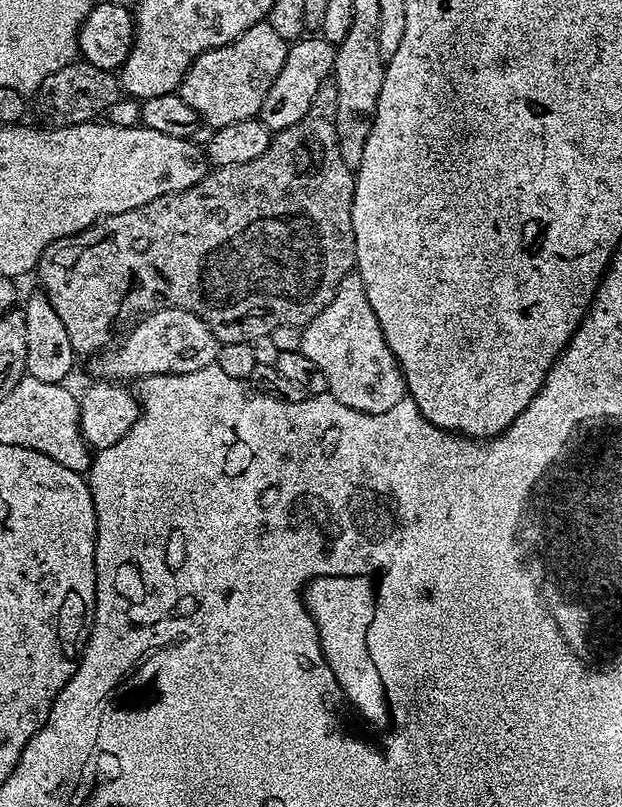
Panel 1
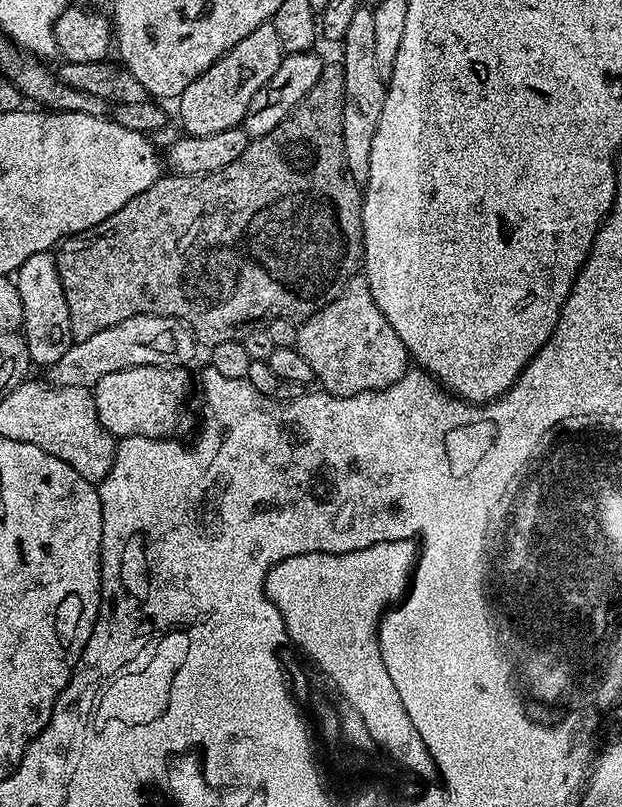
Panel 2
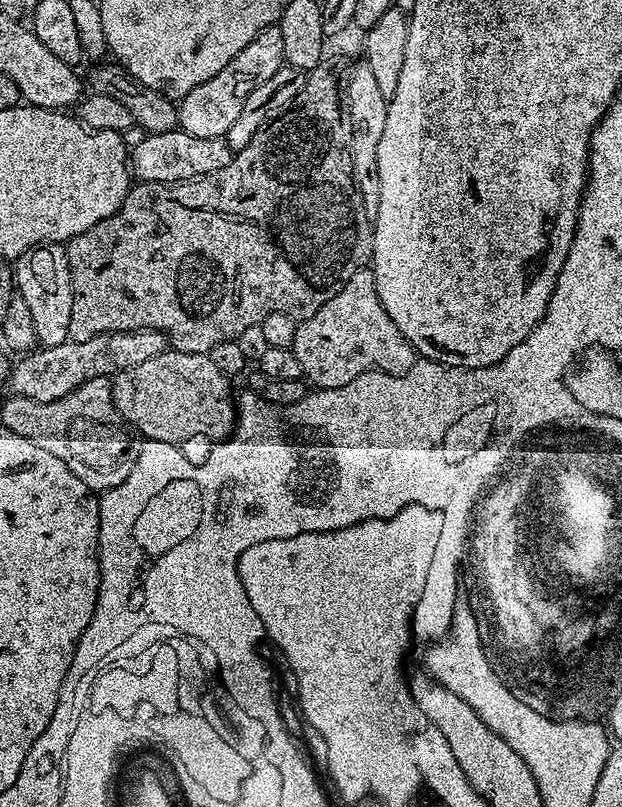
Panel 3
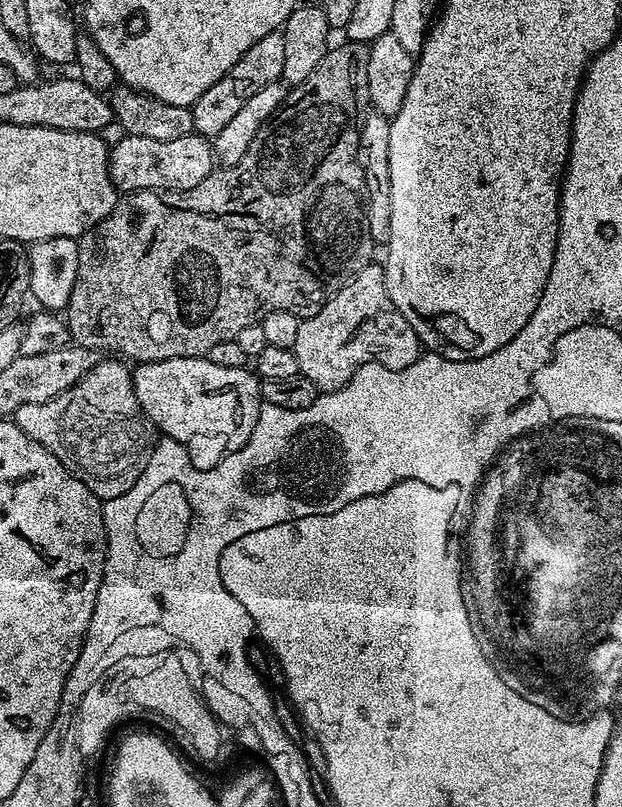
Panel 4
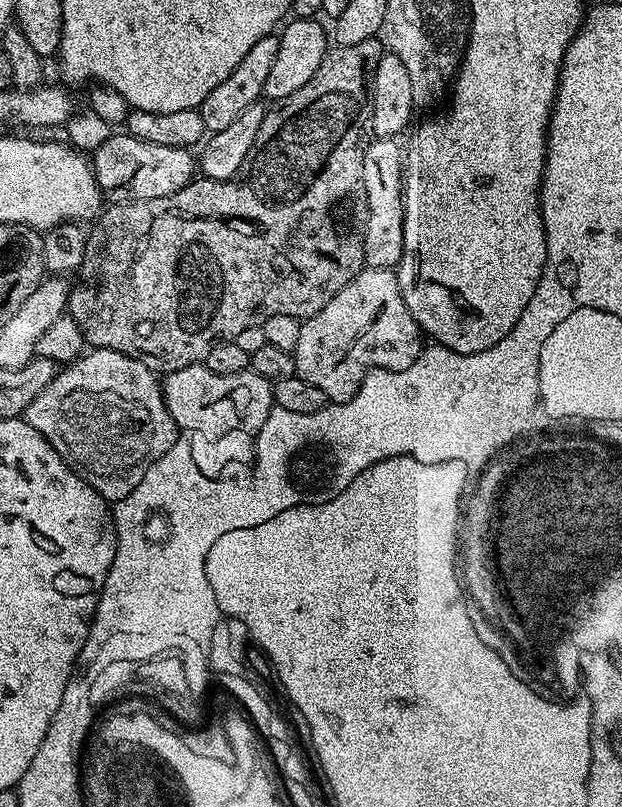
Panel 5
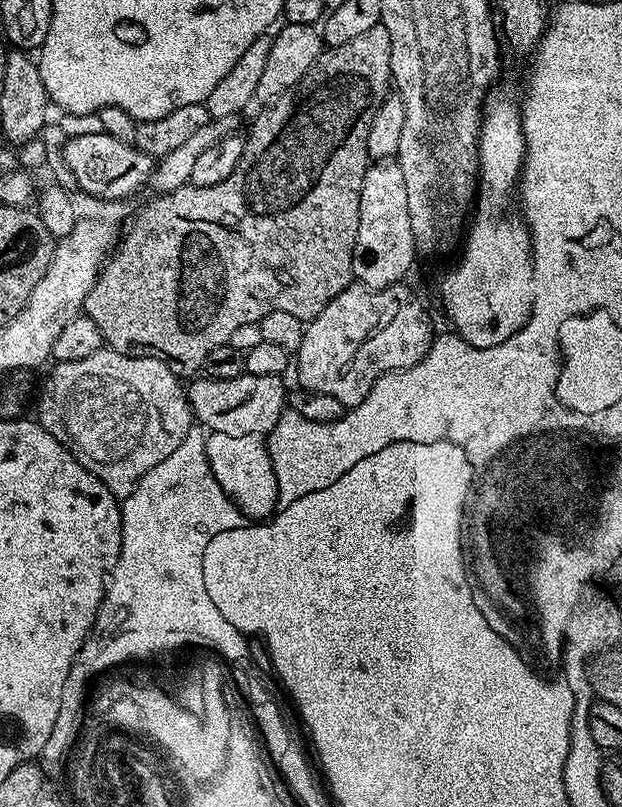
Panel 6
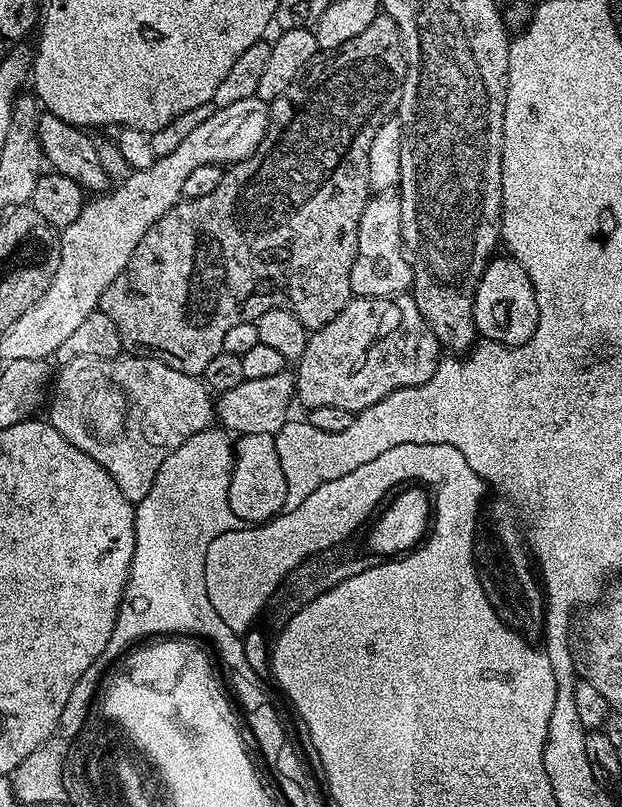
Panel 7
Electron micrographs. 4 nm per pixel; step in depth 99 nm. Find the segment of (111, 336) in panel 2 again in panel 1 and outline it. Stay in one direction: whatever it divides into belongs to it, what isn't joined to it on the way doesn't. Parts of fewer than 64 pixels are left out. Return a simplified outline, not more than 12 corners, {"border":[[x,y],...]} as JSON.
{"border":[[190,310],[149,311],[99,357],[112,382],[190,374],[221,343]]}

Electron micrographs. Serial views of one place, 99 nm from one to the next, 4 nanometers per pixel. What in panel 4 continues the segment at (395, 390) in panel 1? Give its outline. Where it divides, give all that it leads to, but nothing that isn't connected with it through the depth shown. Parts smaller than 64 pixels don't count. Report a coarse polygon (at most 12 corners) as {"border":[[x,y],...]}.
{"border":[[367,264],[292,353],[325,393],[358,366],[410,366],[422,345]]}

